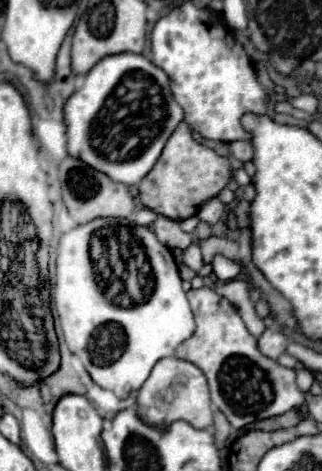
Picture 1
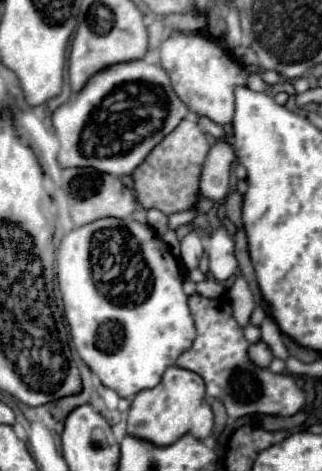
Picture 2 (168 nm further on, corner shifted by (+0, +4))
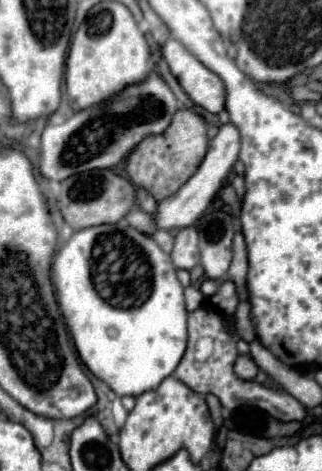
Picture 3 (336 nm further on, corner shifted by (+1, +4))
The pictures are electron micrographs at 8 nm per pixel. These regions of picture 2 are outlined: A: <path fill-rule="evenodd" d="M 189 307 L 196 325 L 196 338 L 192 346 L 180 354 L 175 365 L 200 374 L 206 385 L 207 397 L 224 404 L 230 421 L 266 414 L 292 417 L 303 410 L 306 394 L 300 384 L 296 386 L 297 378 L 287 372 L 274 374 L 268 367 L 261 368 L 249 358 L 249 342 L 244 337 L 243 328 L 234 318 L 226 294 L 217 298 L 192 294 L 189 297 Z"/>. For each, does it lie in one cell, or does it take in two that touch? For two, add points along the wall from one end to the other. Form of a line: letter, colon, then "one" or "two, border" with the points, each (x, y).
A: one

